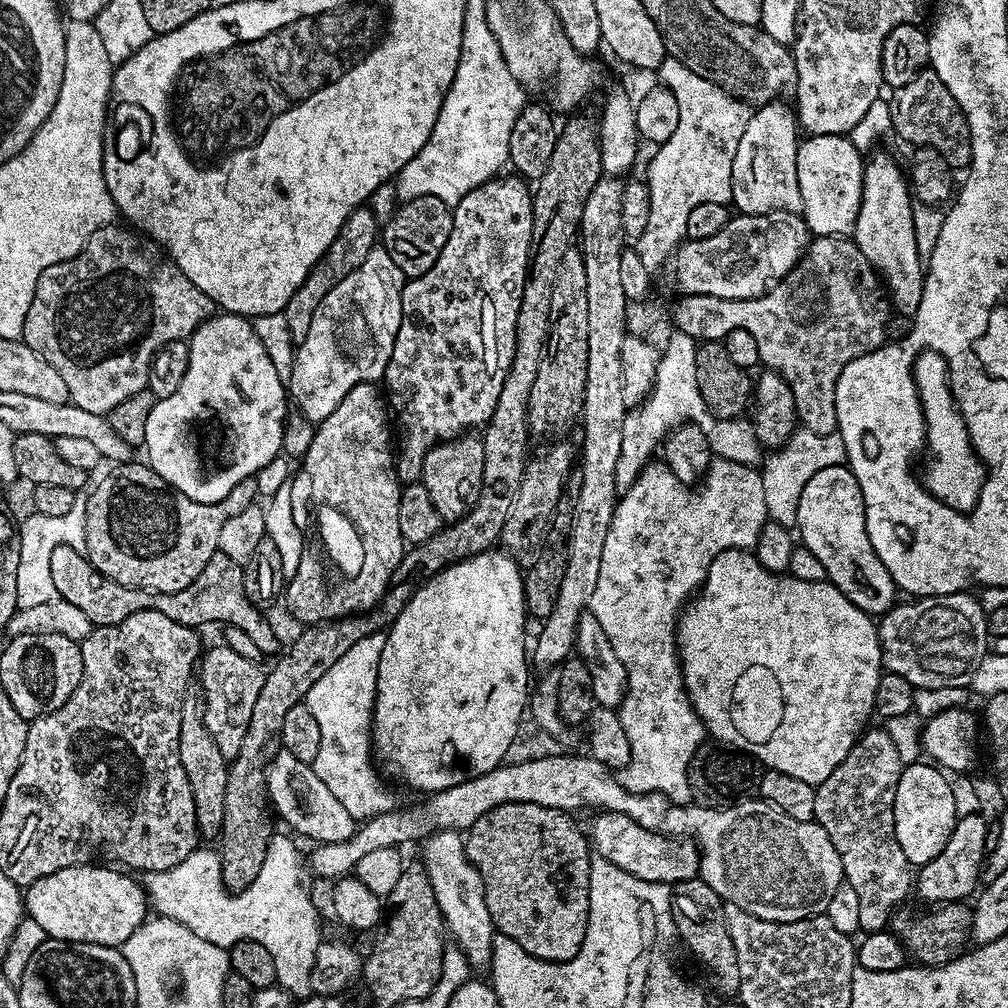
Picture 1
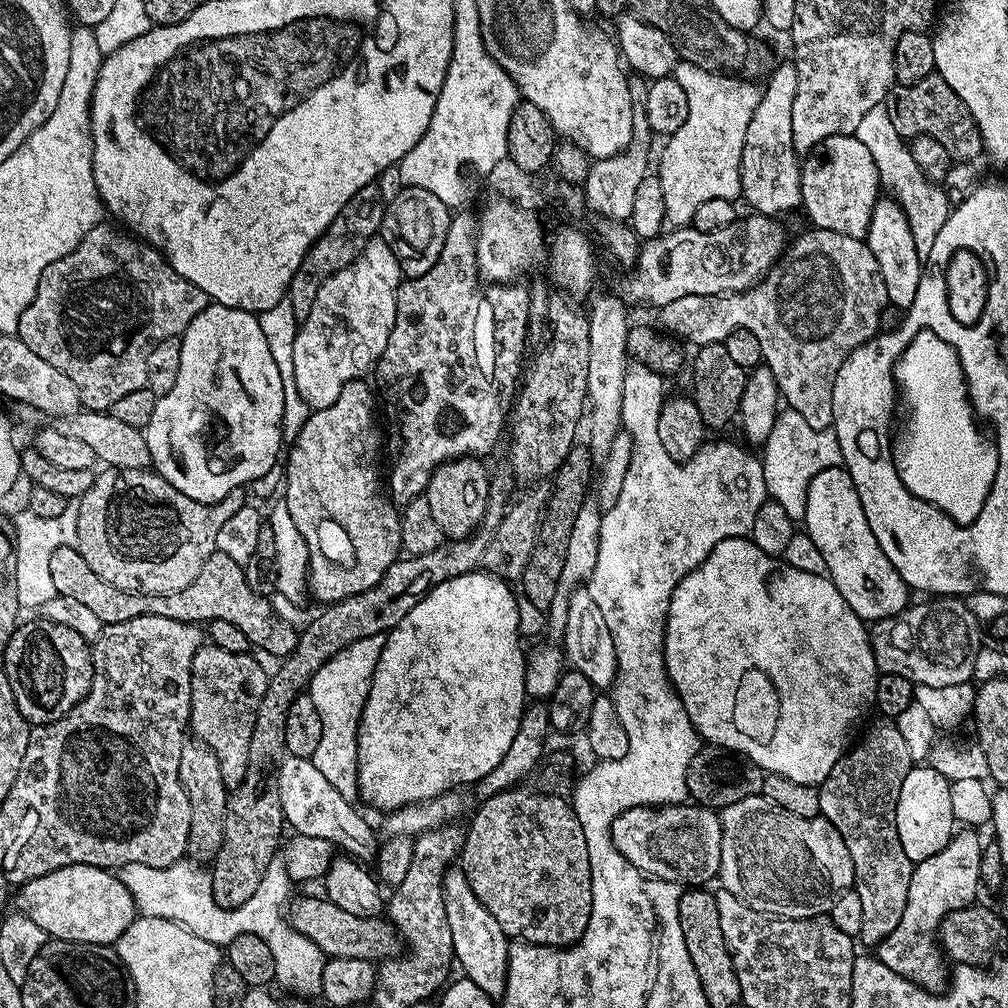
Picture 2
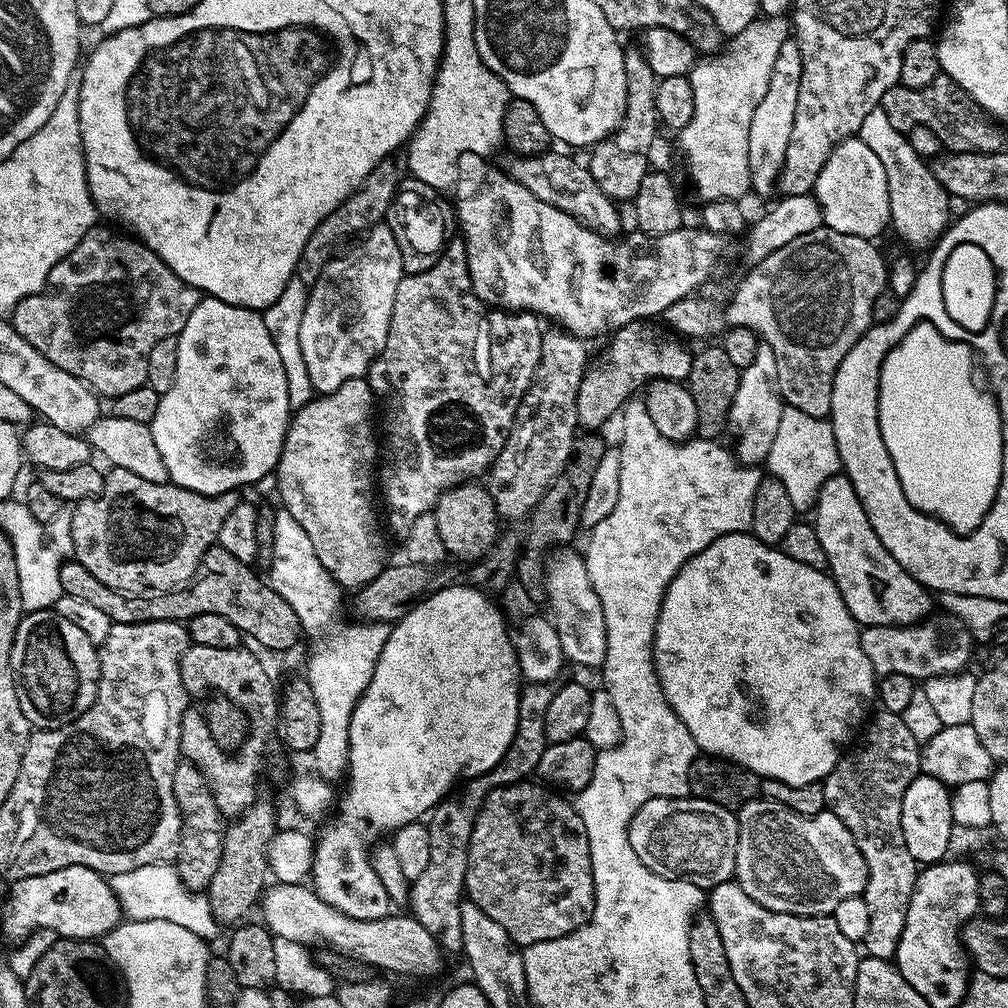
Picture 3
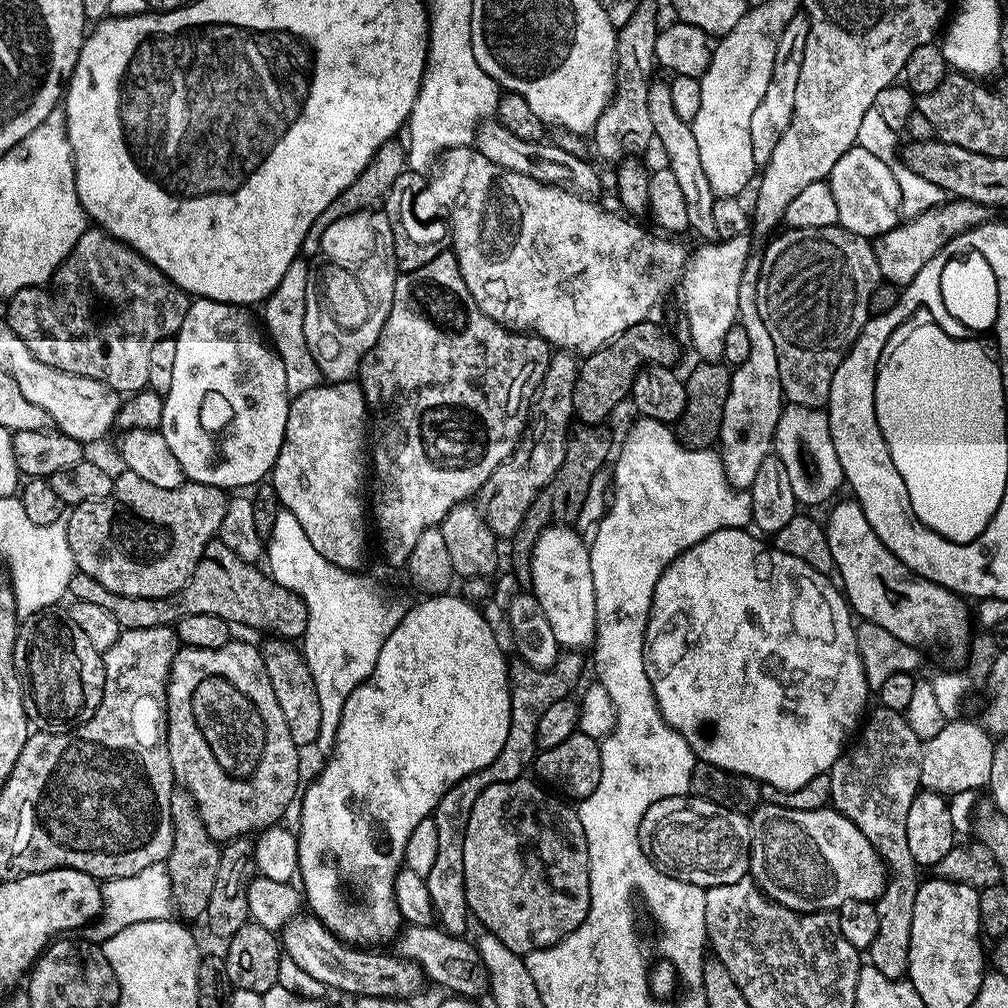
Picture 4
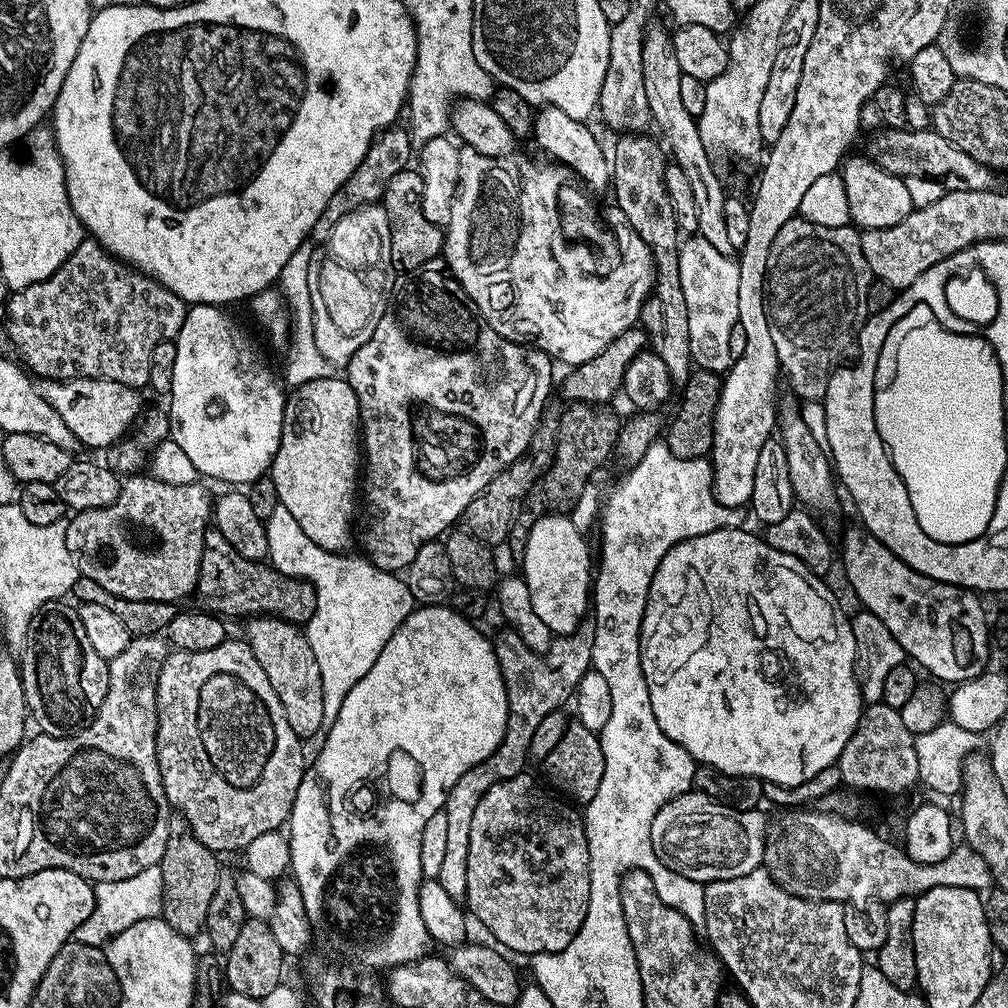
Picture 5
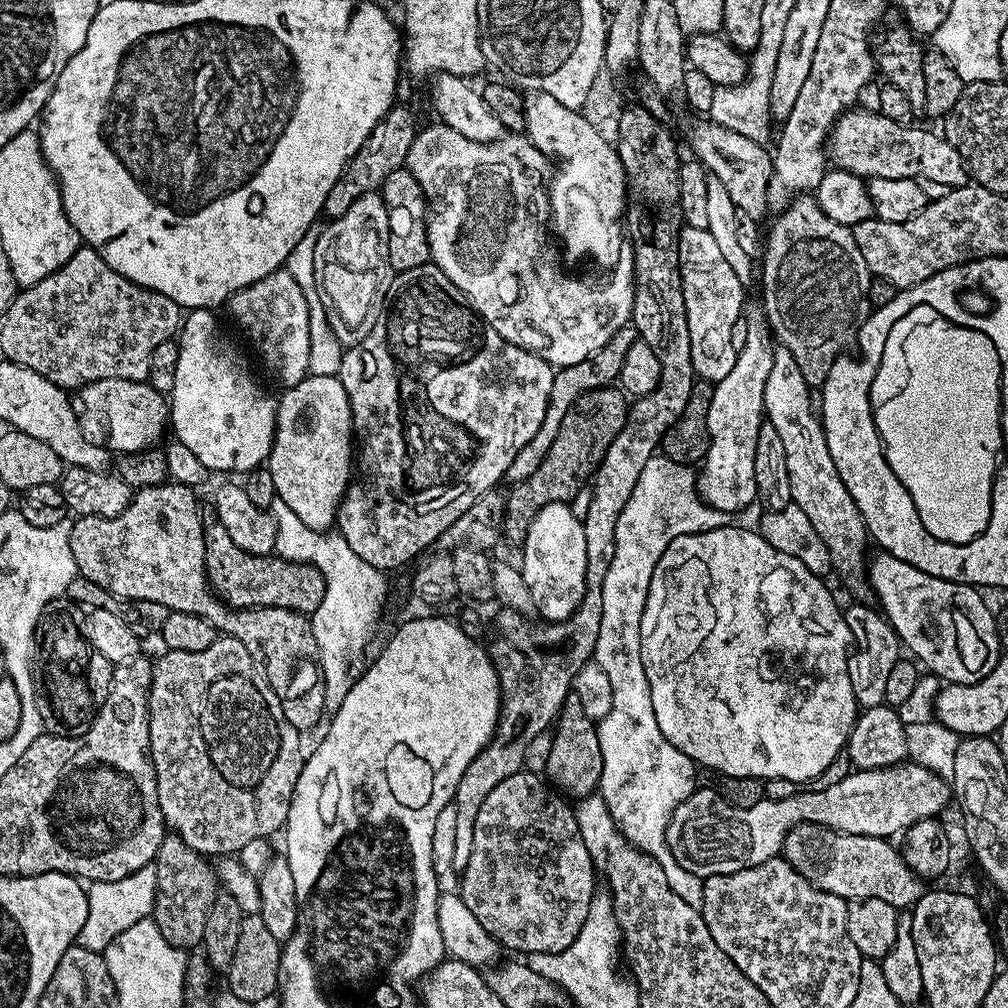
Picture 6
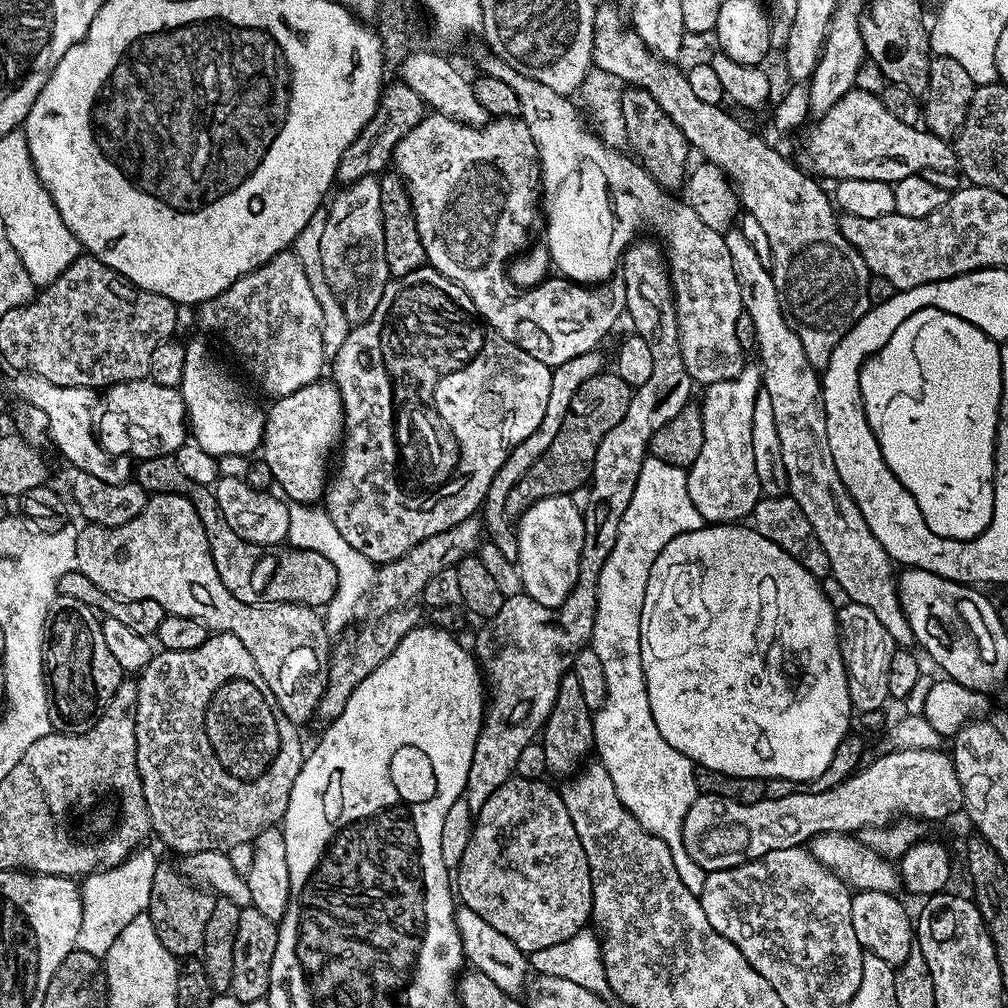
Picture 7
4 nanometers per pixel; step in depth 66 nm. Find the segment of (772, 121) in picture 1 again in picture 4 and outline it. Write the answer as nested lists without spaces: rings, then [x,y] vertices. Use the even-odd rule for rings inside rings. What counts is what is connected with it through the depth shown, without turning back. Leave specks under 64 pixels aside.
[[[797,14],[790,18],[790,26],[782,30],[782,38],[778,38],[778,46],[774,50],[774,70],[770,70],[770,86],[766,86],[766,94],[762,94],[762,102],[758,102],[758,107],[754,109],[754,114],[750,118],[750,146],[754,149],[754,162],[757,166],[770,162],[770,154],[774,154],[778,138],[782,138],[786,126],[790,126],[790,118],[794,114],[798,74],[802,70],[802,57],[806,55],[807,37],[807,15]]]

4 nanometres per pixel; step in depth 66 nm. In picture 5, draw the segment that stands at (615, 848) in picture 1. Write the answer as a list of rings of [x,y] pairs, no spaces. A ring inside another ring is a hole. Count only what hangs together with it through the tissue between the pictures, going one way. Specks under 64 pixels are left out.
[[[695,790],[683,792],[680,796],[675,796],[668,804],[663,804],[658,810],[658,814],[652,823],[652,845],[656,847],[656,854],[671,866],[675,872],[681,872],[686,878],[698,881],[699,884],[713,884],[716,880],[729,880],[730,878],[742,878],[742,874],[750,874],[755,868],[761,867],[764,863],[764,841],[768,834],[769,817],[763,816],[763,811],[739,812],[730,806],[722,806],[718,801],[712,800],[706,794]]]

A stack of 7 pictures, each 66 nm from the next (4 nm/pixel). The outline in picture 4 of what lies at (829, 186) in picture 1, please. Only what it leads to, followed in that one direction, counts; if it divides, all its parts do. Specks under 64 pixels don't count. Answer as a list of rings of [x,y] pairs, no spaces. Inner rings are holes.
[[[859,146],[846,150],[846,154],[834,162],[834,170],[826,182],[834,194],[834,206],[838,206],[839,227],[859,236],[875,238],[901,223],[898,182],[892,168],[886,166],[882,158],[874,158],[870,150],[862,150]]]

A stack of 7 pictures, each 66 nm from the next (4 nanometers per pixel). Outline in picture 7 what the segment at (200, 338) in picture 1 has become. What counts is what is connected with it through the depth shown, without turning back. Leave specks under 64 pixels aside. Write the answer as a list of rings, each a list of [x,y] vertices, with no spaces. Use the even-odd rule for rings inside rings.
[[[192,340],[187,341],[186,344],[186,370],[182,374],[182,382],[179,386],[180,396],[184,399],[184,405],[186,406],[186,410],[188,411],[188,426],[190,429],[190,436],[191,439],[196,443],[198,446],[202,446],[202,450],[206,450],[206,454],[210,454],[211,456],[217,458],[223,458],[223,456],[244,456],[247,457],[249,454],[247,452],[252,452],[261,447],[262,441],[264,439],[264,417],[266,415],[265,409],[262,407],[259,408],[258,405],[255,404],[254,401],[251,400],[250,397],[247,396],[246,393],[243,392],[242,389],[236,385],[236,380],[234,377],[231,376],[230,373],[227,372],[226,369],[223,368],[222,365],[219,364],[218,361],[212,357],[212,352],[210,349],[207,348],[206,345],[203,344],[200,340]]]

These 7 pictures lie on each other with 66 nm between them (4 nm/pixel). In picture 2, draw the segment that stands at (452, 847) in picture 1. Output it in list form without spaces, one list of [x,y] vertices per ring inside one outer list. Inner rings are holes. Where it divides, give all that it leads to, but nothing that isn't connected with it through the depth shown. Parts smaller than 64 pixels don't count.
[[[453,866],[444,873],[444,901],[446,920],[450,922],[450,934],[454,938],[455,963],[463,975],[474,982],[488,996],[500,998],[508,981],[508,946],[510,937],[494,922],[494,914],[478,902],[478,894],[470,890],[470,882],[459,867]]]

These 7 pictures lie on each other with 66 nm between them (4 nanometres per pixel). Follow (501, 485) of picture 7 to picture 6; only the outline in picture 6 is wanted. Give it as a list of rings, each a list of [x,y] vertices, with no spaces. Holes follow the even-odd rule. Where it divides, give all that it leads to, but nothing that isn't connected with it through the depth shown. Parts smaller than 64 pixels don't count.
[[[629,324],[612,335],[606,346],[601,351],[595,352],[589,360],[583,360],[571,366],[562,367],[553,373],[550,394],[547,396],[546,414],[543,415],[542,424],[538,428],[537,433],[534,434],[530,442],[526,442],[526,445],[522,446],[518,454],[515,455],[513,462],[507,467],[505,481],[509,485],[525,481],[526,478],[538,470],[538,466],[542,464],[547,451],[550,450],[551,443],[554,442],[555,435],[558,434],[562,418],[565,417],[570,406],[582,393],[586,393],[590,389],[609,387],[619,379],[622,361],[627,351],[630,350],[630,346],[637,339],[635,328]]]

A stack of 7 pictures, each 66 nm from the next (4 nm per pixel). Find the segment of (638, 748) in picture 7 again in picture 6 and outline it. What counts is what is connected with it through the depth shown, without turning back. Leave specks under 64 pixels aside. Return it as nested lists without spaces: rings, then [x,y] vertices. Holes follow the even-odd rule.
[[[657,454],[646,462],[634,494],[630,494],[630,500],[618,514],[614,558],[610,570],[606,570],[606,582],[602,582],[602,626],[598,629],[594,653],[594,663],[606,670],[614,689],[614,708],[598,724],[602,752],[598,795],[606,802],[620,833],[631,844],[649,856],[663,858],[672,891],[689,902],[703,897],[701,877],[677,866],[664,835],[672,812],[696,791],[698,768],[658,730],[650,702],[650,682],[646,682],[646,670],[642,666],[640,627],[650,578],[654,578],[654,566],[658,566],[658,558],[662,558],[666,546],[679,536],[709,532],[729,523],[729,513],[714,510],[701,500],[696,491],[697,479],[697,473],[689,465],[674,462],[669,456]]]

